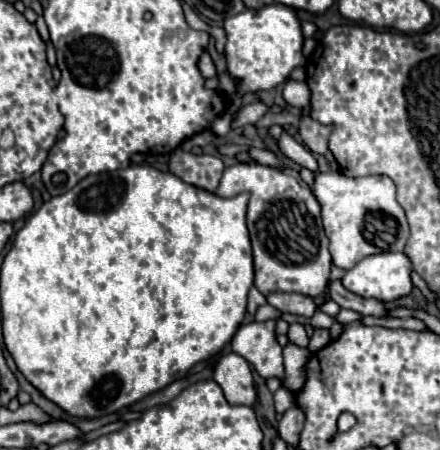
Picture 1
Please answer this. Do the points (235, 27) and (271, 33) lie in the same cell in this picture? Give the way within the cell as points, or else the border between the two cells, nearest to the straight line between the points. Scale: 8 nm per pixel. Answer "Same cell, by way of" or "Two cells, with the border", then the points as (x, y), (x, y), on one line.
Same cell, by way of (253, 30)

